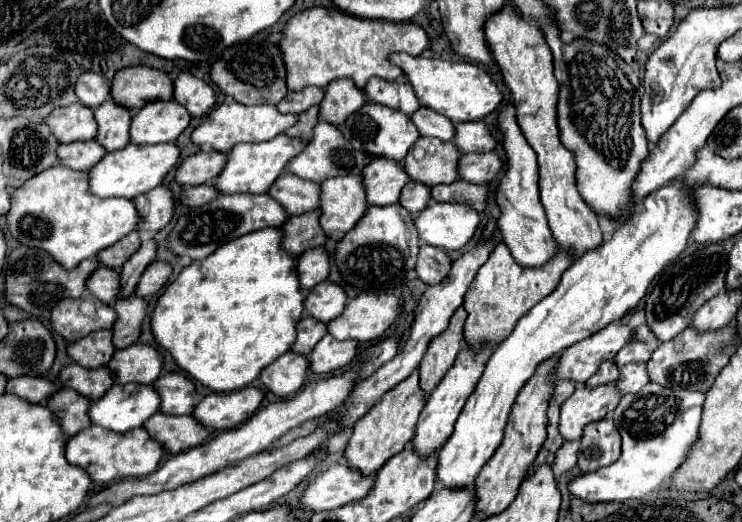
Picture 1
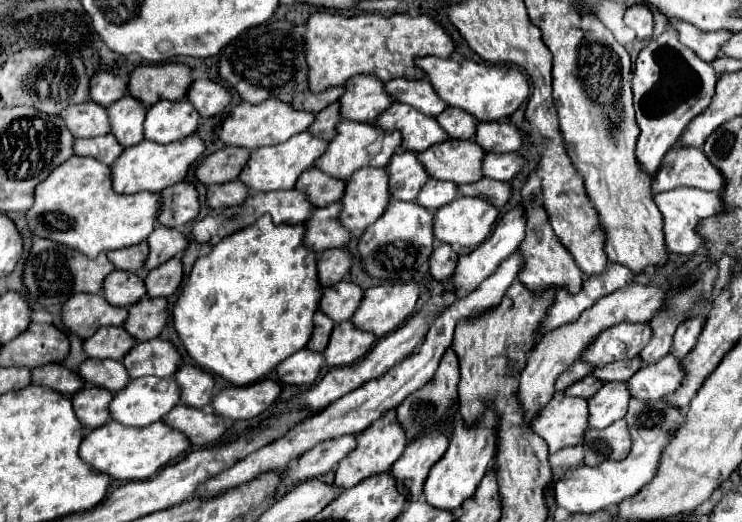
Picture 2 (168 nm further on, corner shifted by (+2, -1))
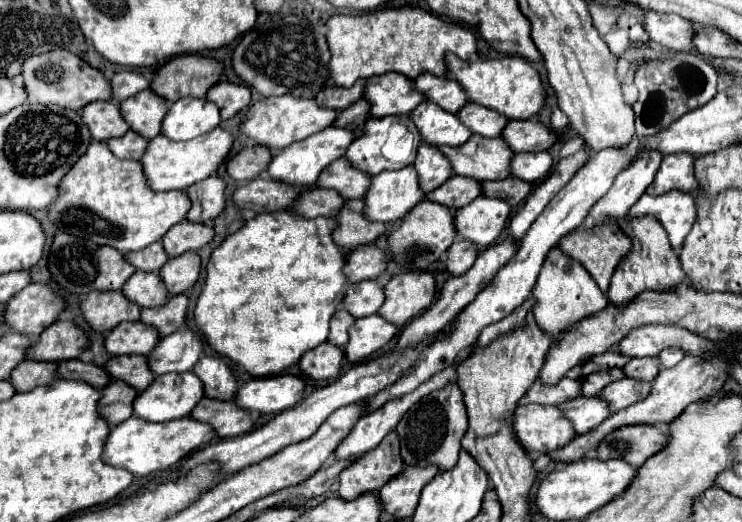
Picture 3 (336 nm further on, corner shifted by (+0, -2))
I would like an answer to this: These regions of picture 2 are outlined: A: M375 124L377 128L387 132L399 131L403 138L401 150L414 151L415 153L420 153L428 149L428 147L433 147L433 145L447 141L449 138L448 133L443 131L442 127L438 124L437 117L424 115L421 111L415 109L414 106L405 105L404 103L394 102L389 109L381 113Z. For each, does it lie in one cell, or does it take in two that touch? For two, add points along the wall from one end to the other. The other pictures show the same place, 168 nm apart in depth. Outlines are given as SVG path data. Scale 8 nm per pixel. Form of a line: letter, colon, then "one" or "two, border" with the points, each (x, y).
A: one

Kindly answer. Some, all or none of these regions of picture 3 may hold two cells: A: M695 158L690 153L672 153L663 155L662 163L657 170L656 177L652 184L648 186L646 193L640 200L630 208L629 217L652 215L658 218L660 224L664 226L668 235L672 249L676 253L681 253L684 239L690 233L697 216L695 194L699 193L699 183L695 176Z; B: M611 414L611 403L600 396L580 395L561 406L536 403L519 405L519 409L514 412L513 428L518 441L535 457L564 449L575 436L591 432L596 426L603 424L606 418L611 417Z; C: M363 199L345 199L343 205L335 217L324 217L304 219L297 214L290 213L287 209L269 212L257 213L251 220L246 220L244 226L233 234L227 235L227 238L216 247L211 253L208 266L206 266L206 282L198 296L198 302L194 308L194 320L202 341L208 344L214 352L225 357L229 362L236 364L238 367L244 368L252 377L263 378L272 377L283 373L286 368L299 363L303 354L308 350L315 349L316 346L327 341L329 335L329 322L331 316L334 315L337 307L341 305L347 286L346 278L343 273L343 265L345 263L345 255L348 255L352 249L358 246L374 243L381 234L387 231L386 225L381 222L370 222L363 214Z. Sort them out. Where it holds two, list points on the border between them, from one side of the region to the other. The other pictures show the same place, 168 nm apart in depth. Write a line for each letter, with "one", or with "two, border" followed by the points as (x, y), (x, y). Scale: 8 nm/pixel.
A: two, border (687, 192), (681, 189), (669, 189), (658, 195), (646, 193)
B: two, border (561, 406), (564, 416), (571, 423), (576, 435)
C: two, border (335, 217), (336, 224), (331, 231), (331, 238), (344, 255)

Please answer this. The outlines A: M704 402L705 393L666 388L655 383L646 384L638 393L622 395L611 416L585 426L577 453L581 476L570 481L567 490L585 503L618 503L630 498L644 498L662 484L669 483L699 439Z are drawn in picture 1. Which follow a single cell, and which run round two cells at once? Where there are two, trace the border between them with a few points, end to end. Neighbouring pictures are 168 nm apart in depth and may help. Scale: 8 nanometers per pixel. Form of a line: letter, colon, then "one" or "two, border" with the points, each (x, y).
A: two, border (611, 415), (620, 436), (620, 454), (608, 465), (581, 475)

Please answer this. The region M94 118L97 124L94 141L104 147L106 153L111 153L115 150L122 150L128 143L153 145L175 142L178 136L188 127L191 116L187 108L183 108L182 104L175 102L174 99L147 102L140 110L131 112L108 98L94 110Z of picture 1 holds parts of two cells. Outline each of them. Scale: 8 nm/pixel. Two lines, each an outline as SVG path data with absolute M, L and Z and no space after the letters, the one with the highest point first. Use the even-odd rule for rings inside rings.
M108 98L94 110L97 124L95 143L104 147L106 153L122 150L129 140L132 112Z
M154 100L132 112L129 129L130 143L153 145L175 142L186 130L191 116L182 104L170 100Z

